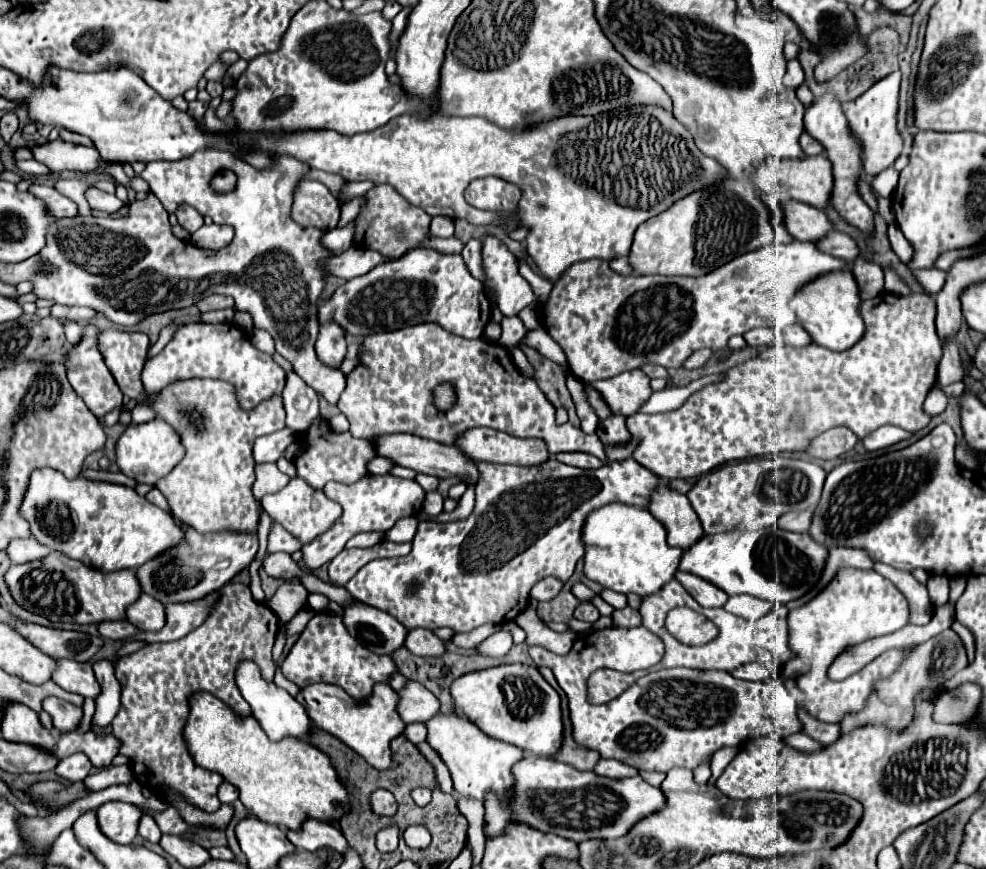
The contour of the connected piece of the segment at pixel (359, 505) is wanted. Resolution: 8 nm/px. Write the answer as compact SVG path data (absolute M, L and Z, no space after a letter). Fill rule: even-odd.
M367 475L359 479L353 485L343 485L343 483L327 483L323 487L323 493L337 501L343 507L343 515L339 521L323 535L319 535L311 545L303 545L303 561L309 569L317 569L325 563L329 563L335 555L339 555L345 549L345 543L361 531L389 531L401 517L409 515L419 515L421 513L421 503L423 503L423 487L417 481L411 479L401 479L393 475Z

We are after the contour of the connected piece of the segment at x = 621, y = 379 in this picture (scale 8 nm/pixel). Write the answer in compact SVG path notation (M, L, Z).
M641 369L625 371L617 377L585 385L591 385L601 393L603 401L609 405L613 415L623 415L623 417L635 415L653 393L653 389L649 387L649 377Z

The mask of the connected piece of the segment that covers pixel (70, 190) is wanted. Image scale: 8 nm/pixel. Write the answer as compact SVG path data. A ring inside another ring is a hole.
M57 179L55 181L55 189L59 193L63 193L65 197L73 199L79 205L79 213L81 215L89 215L89 204L83 197L83 191L89 187L91 183L87 181L75 181L75 179Z

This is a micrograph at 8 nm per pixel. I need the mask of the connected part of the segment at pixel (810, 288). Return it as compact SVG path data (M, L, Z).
M833 273L831 277L819 277L811 285L805 285L791 301L801 327L811 333L811 339L831 351L847 351L865 335L865 321L861 317L859 285L853 273Z

